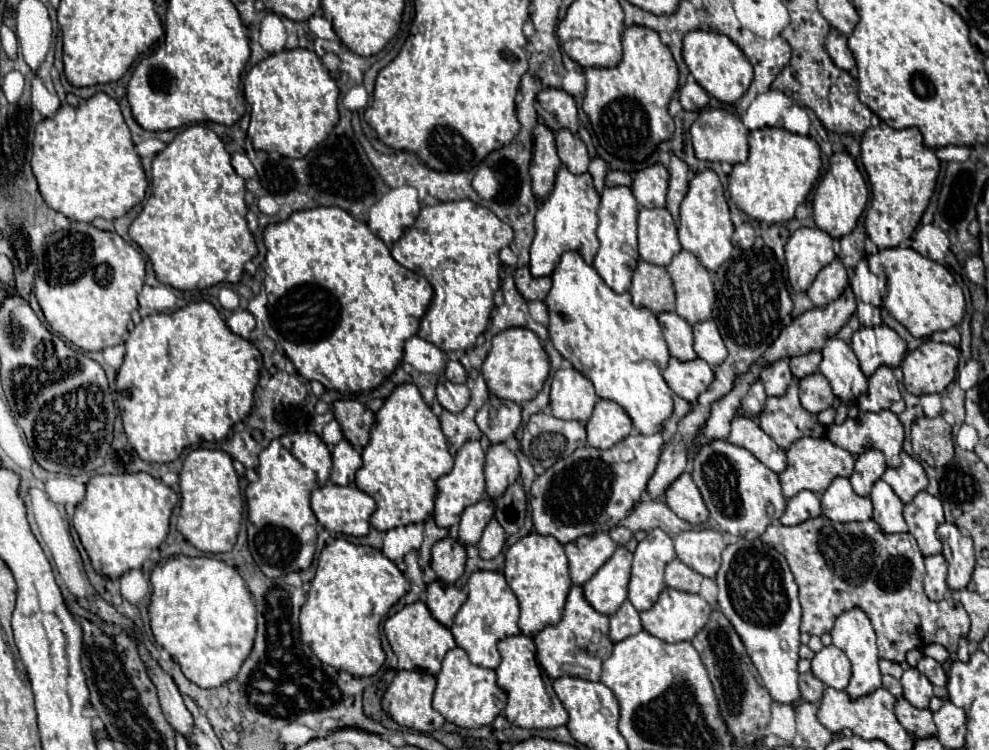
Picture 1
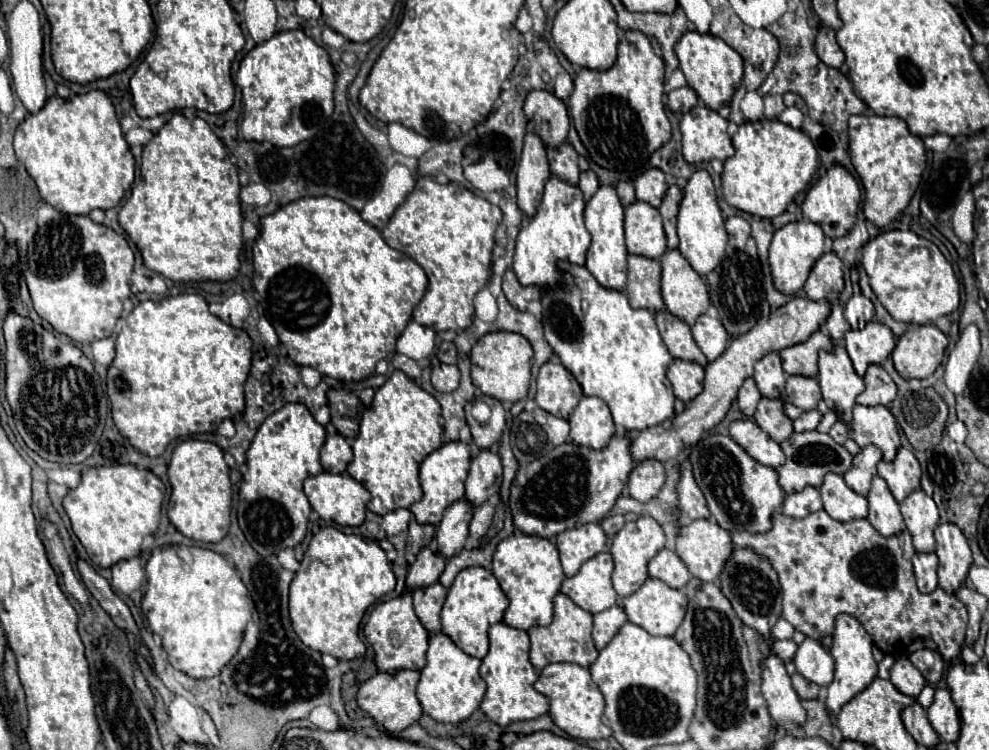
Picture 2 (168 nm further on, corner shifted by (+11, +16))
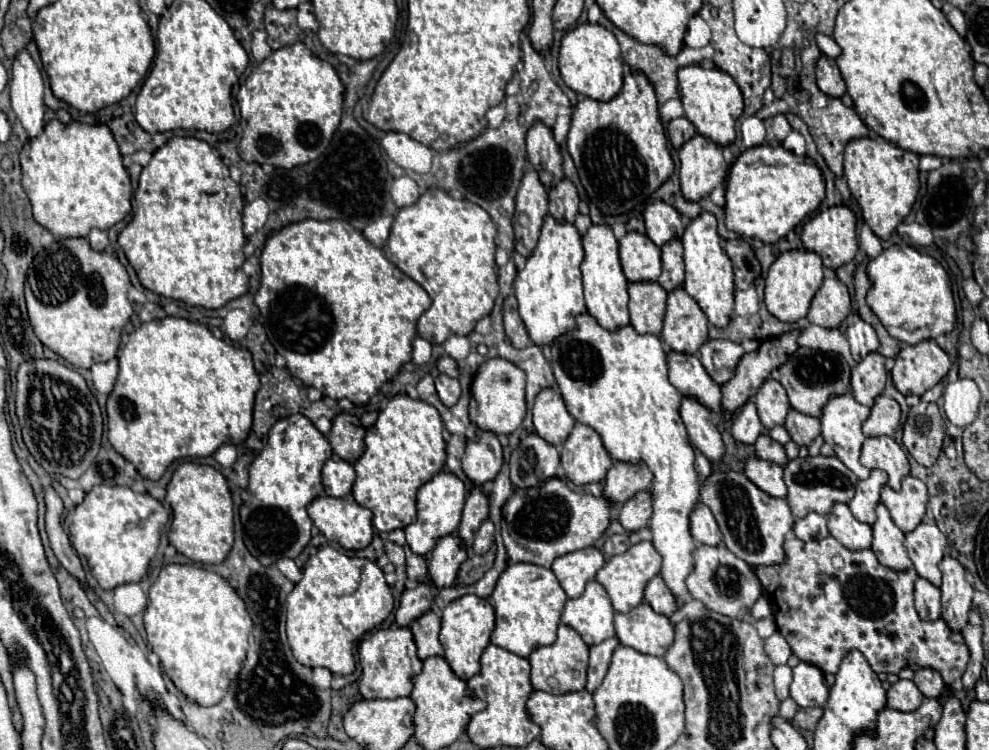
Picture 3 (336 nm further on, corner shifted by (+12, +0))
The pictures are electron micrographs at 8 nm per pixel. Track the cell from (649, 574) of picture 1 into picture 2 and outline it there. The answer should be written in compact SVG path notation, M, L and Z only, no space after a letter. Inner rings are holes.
M641 516L635 522L627 522L623 530L615 536L611 544L611 554L615 560L615 570L613 570L613 588L619 594L619 598L625 598L639 590L643 582L649 578L647 576L647 564L649 560L665 548L665 534L663 528L651 518L651 516Z

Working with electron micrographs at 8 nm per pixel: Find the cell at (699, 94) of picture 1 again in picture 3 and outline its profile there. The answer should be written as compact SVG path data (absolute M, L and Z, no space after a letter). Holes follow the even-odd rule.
M676 118L668 124L668 134L670 134L670 142L672 146L678 150L686 140L696 136L696 128L690 124L690 120L686 118Z

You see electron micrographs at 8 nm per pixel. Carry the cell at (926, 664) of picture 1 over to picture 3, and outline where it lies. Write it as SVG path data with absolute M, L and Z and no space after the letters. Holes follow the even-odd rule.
M918 668L914 674L914 684L926 698L940 698L944 692L942 676L930 668Z

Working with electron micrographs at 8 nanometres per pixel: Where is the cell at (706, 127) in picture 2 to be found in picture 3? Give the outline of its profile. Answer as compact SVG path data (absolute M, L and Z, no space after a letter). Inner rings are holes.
M694 136L678 150L678 155L682 162L680 186L682 186L682 194L686 196L686 200L702 200L702 196L708 196L720 182L724 182L728 164L722 156L722 148L718 144L714 144L712 140L704 138L704 136Z

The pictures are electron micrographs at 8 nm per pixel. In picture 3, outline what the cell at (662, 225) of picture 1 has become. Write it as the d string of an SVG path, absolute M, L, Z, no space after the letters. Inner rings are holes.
M638 232L620 240L620 264L628 282L654 282L662 272L660 248Z

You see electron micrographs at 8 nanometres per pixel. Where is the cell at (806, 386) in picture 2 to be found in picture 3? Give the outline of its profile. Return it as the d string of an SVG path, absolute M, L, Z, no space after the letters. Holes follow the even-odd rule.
M790 410L784 428L788 430L790 438L798 446L810 446L816 440L816 436L820 434L820 420L812 418L812 416L806 416L802 412Z

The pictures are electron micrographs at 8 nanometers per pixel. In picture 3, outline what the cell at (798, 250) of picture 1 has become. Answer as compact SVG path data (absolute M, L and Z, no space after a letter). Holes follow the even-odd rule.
M790 250L776 258L766 278L766 308L782 322L796 322L808 314L810 302L824 278L824 266L818 254L808 250Z

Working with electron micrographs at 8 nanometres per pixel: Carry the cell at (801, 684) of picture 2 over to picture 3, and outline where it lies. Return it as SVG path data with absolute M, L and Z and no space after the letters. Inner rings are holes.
M798 708L794 724L802 730L812 730L814 732L820 718L822 718L822 708Z

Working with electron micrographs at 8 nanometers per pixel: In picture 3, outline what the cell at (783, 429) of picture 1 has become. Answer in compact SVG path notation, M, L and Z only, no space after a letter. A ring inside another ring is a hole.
M762 434L762 436L756 440L754 448L756 448L756 456L758 456L760 460L774 462L774 464L778 464L778 466L784 466L784 464L786 464L786 452L784 452L782 444L774 442L768 434Z

